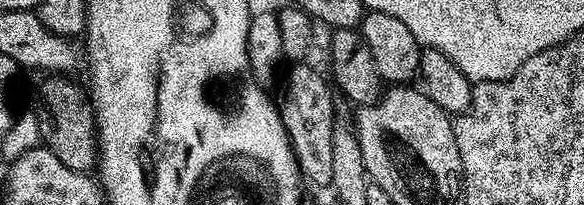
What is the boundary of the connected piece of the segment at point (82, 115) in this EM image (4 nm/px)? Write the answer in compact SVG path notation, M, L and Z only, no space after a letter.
M54 74L45 77L45 82L36 90L34 113L40 119L40 136L43 145L48 147L66 168L91 171L98 162L98 143L94 130L94 115L89 95L71 77Z

